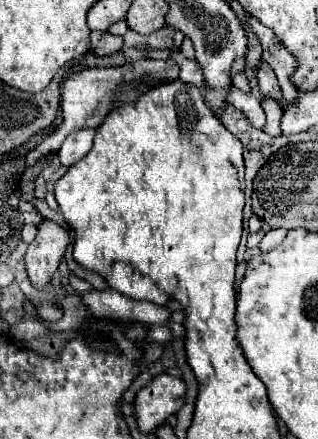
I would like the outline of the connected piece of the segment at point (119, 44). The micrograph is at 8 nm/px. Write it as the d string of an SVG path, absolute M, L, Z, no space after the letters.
M91 32L91 50L97 56L109 56L123 48L123 38L111 36L109 32Z

